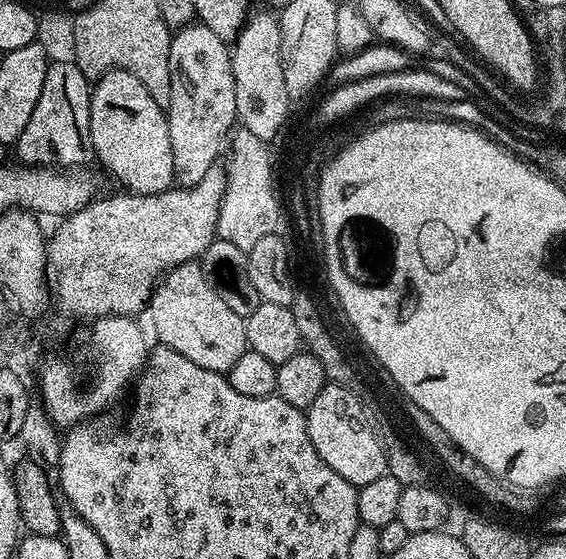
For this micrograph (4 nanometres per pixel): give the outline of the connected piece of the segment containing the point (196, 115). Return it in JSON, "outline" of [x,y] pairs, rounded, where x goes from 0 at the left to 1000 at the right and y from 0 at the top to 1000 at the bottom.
{"outline":[[[352,39],[311,52],[299,73],[302,168],[295,206],[306,311],[322,338],[332,340],[359,326],[359,311],[385,292],[383,277],[394,272],[401,245],[420,220],[406,91],[406,81],[396,79],[375,54],[366,54],[366,47]]]}

